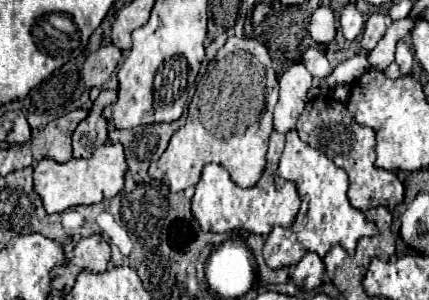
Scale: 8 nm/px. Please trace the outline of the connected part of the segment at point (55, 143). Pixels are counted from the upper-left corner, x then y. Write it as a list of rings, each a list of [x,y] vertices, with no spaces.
[[[72,110],[66,116],[50,122],[42,130],[42,144],[46,148],[46,158],[52,158],[56,162],[68,162],[72,158],[72,132],[76,126],[88,116],[86,110]]]

